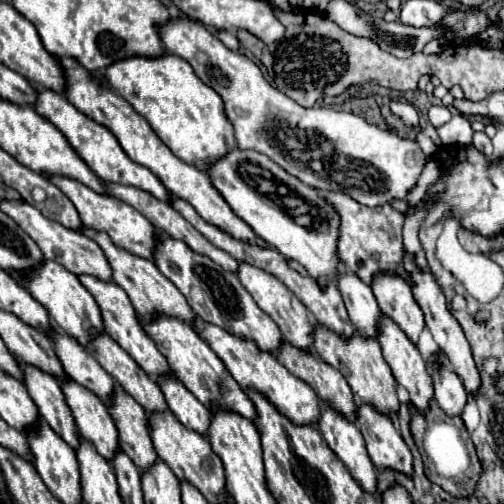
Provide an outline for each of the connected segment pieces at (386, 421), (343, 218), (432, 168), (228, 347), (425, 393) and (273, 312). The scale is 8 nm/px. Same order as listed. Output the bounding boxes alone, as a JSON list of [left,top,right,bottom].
[[356,404,412,474],[316,190,408,284],[407,158,440,208],[192,316,320,424],[376,314,434,410],[236,262,314,348]]

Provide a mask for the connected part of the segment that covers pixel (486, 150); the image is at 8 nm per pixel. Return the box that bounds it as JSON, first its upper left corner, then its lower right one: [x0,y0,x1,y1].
[474,132,492,158]

